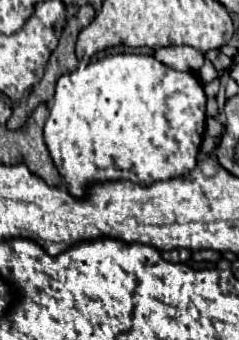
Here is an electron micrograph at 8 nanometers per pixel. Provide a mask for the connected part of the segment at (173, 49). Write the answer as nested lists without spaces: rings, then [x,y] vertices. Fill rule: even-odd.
[[[163,46],[163,48],[157,48],[153,52],[153,56],[159,62],[163,62],[175,70],[181,70],[181,72],[185,72],[185,70],[197,72],[205,62],[205,56],[191,46]]]

